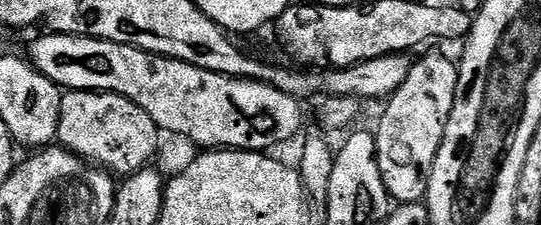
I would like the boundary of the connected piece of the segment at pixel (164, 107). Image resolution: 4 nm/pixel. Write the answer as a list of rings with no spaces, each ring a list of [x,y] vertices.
[[[45,34],[31,45],[28,58],[34,68],[57,87],[66,91],[104,91],[124,97],[140,105],[140,109],[152,117],[158,130],[183,134],[199,148],[266,153],[270,148],[298,137],[302,131],[303,104],[267,83],[258,83],[255,79],[233,79],[230,75],[212,73],[179,59],[167,59],[164,55],[153,55],[151,51],[113,43],[107,39],[89,39],[86,35]]]

